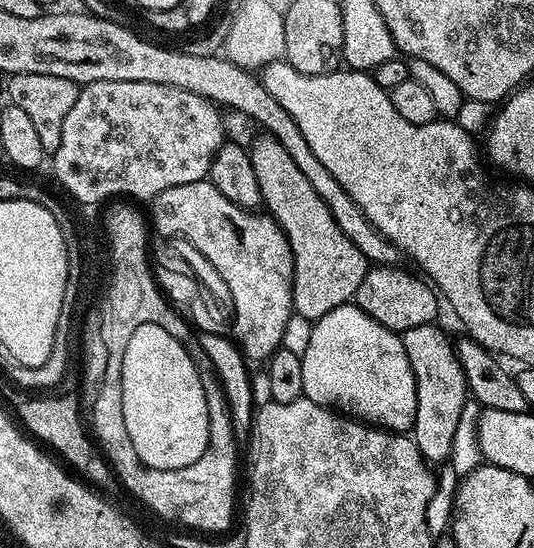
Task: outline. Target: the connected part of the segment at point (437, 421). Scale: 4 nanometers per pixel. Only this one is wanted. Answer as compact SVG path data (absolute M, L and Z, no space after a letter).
M437 323L412 326L412 330L401 333L404 354L408 354L416 378L416 418L412 439L430 466L445 465L449 461L456 422L460 422L460 414L468 403L464 370L454 352L454 344L438 327Z

